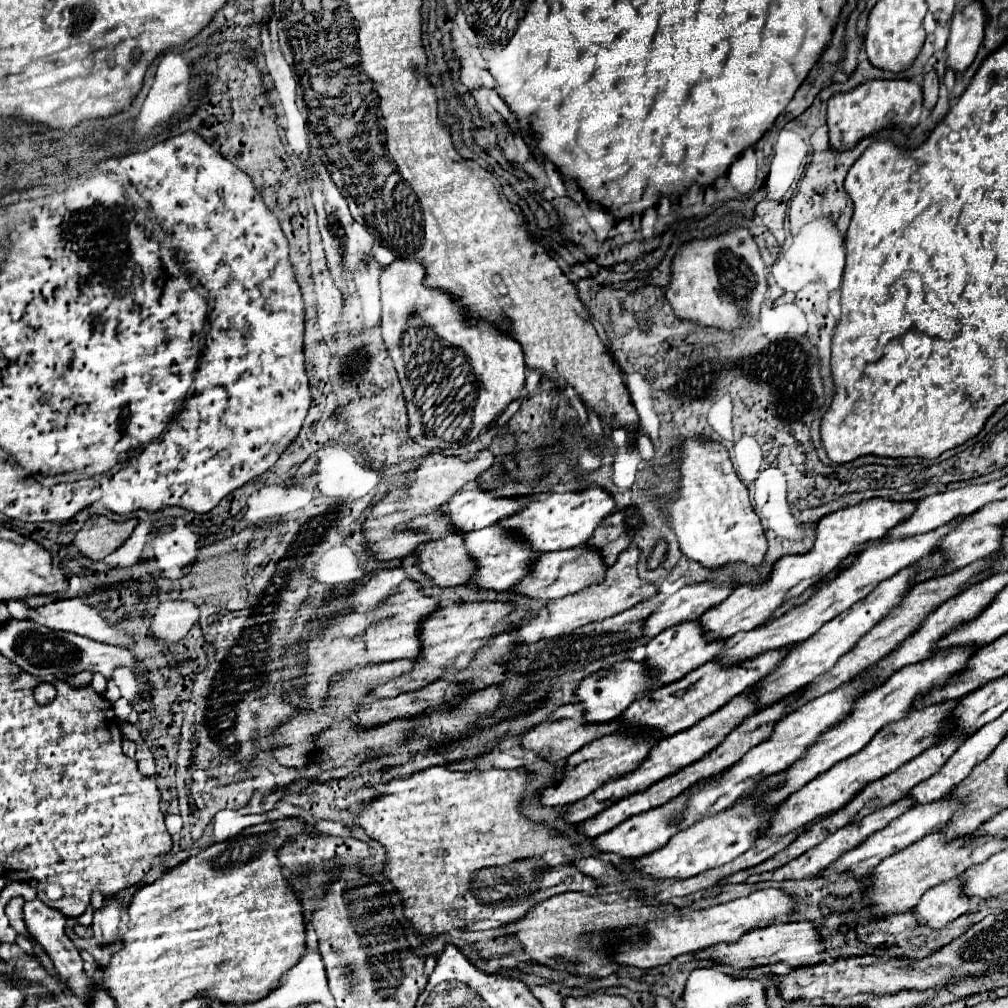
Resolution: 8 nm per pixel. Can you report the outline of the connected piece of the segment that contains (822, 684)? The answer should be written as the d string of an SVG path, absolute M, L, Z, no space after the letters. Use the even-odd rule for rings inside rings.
M983 558L983 560L977 560L957 572L951 572L951 574L945 574L945 576L937 576L937 578L931 578L923 584L917 584L913 590L907 592L907 596L901 600L901 604L897 604L875 628L871 628L871 632L867 632L867 636L863 636L863 640L859 640L859 644L855 644L855 648L851 648L851 652L847 652L847 656L841 656L839 658L839 664L835 664L835 668L831 668L829 672L825 672L823 676L817 676L811 684L807 684L807 688L801 688L803 692L797 696L797 700L793 704L787 706L787 712L783 716L789 716L791 712L795 712L797 708L801 708L803 704L839 688L841 684L853 680L857 674L861 674L863 670L875 666L875 662L879 662L881 658L885 658L889 652L893 652L893 648L897 648L907 636L911 636L911 632L915 632L919 628L919 624L923 622L923 618L933 612L939 604L943 604L945 600L949 600L951 596L955 596L957 592L961 592L961 586L977 572L981 572L983 568L987 568L989 564L993 562L993 558Z

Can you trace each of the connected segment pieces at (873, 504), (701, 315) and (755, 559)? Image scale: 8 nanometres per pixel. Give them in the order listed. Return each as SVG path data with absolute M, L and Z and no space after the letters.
M873 498L873 500L863 500L861 504L855 504L855 506L849 506L849 508L843 508L839 512L825 516L817 524L817 540L809 554L783 556L775 564L773 576L767 582L763 582L759 586L735 588L729 598L715 604L699 618L705 638L709 642L725 640L741 630L753 630L753 628L761 626L775 612L775 608L779 608L779 604L783 604L791 596L799 596L799 592L803 592L811 584L823 580L841 560L845 560L849 556L849 552L853 548L857 548L865 542L881 540L883 536L887 536L887 532L891 528L895 528L895 524L905 520L907 514L911 514L911 510L915 510L915 502L891 502L891 500L883 500L883 498Z
M735 228L723 236L689 242L675 256L667 300L675 318L725 332L749 328L767 304L767 268L749 230Z
M701 438L685 440L679 448L683 454L681 464L681 496L667 502L669 524L673 526L681 552L709 570L723 568L725 564L743 562L751 568L763 564L767 554L767 538L759 516L749 502L749 490L739 480L727 448L719 442L703 442Z

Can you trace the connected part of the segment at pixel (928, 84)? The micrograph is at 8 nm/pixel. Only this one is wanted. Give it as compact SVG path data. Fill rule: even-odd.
M929 72L925 76L925 86L923 86L923 106L927 110L933 110L933 106L937 104L939 98L939 80L935 72Z

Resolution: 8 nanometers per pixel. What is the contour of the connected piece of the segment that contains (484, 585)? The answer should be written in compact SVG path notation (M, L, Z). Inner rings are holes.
M497 524L483 528L479 532L469 532L465 536L465 548L467 556L471 556L471 560L475 562L475 572L467 580L467 586L473 586L477 590L503 592L511 588L517 580L521 580L529 572L531 558L535 556L535 552L527 544L521 544L521 540L517 540L511 534L503 534Z

